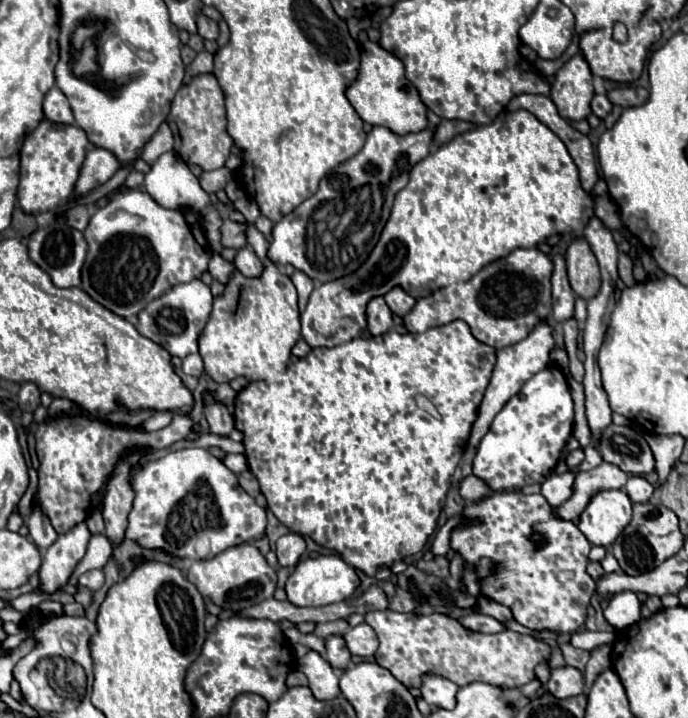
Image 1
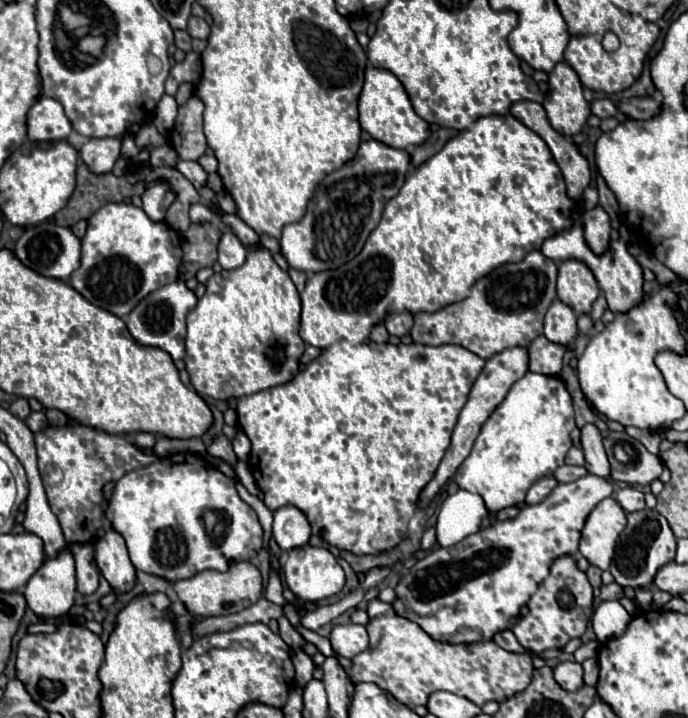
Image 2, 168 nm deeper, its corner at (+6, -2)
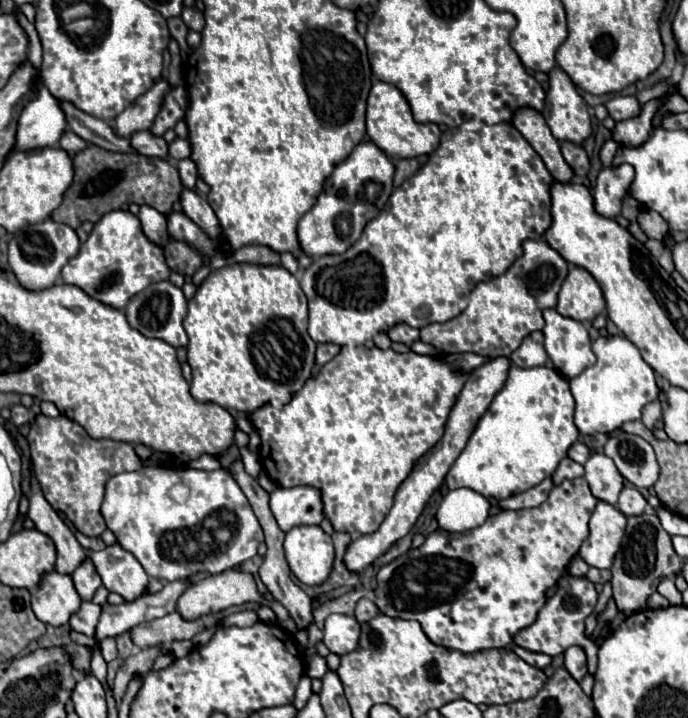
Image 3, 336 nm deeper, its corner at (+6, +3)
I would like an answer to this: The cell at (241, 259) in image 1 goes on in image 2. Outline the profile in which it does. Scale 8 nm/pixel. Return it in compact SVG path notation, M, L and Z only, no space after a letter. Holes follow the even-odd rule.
M223 231L221 241L217 245L217 253L219 253L217 261L223 269L237 269L245 263L245 257L247 257L247 249L231 231Z

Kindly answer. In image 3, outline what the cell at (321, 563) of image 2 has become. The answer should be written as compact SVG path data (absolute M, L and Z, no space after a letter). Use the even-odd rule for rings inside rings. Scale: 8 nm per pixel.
M301 526L285 534L285 558L291 572L305 586L323 584L335 560L335 548L331 536L319 526Z

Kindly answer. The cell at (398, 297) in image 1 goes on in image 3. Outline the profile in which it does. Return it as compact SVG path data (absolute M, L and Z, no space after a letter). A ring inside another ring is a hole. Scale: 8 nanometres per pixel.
M397 324L397 326L393 326L393 328L389 328L389 332L387 332L387 336L391 338L391 340L395 340L395 342L403 342L403 344L411 344L413 340L417 340L419 338L419 330L417 328L411 328L409 324Z

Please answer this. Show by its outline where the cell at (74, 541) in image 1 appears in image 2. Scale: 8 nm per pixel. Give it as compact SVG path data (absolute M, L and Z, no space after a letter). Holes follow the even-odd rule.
M63 549L59 557L47 559L45 565L29 579L25 587L27 607L45 619L55 619L75 603L75 559L69 549Z

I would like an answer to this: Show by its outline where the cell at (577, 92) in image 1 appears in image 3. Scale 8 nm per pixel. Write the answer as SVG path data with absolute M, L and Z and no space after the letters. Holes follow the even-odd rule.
M559 66L549 72L549 92L545 98L543 118L557 140L581 144L591 134L587 104L577 92L577 86Z

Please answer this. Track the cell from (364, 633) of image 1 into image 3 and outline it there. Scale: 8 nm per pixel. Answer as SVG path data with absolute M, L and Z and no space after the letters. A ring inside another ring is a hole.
M331 614L325 620L323 642L331 652L335 652L339 656L343 656L347 652L353 652L359 644L359 636L361 636L361 626L351 616Z

